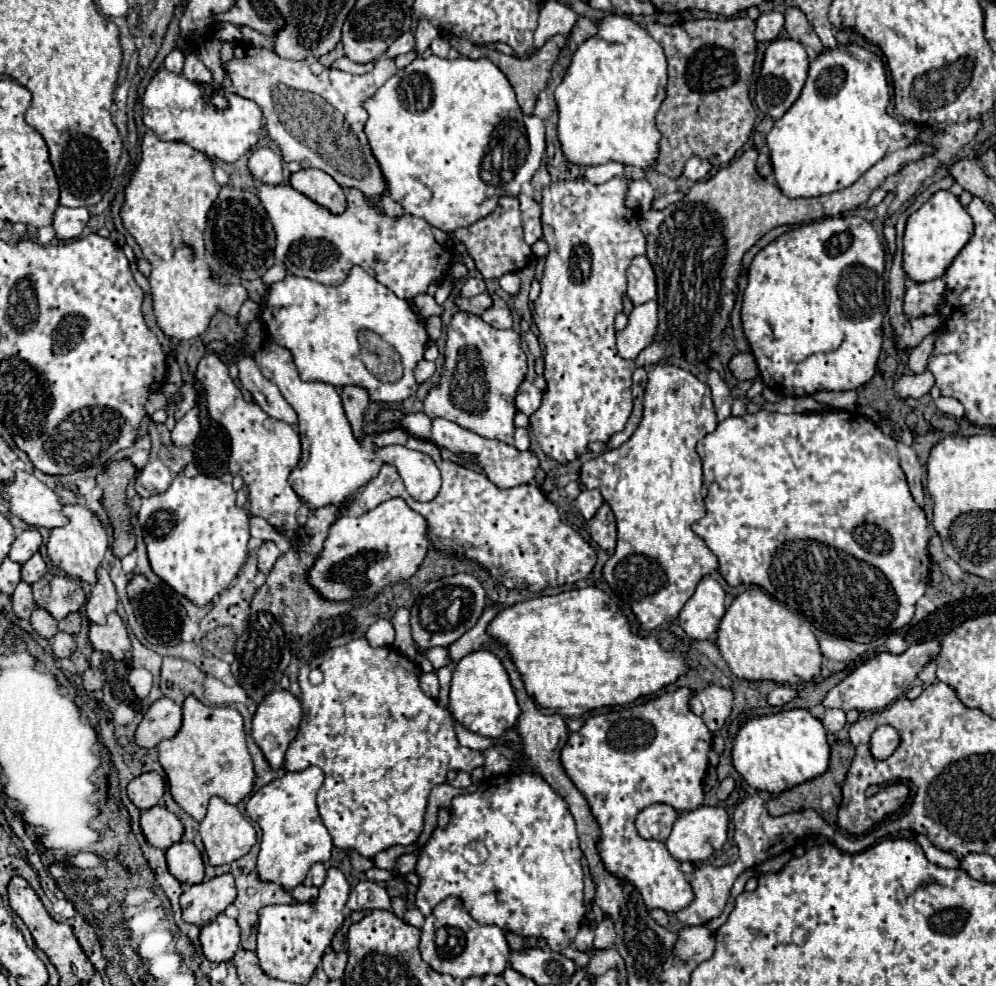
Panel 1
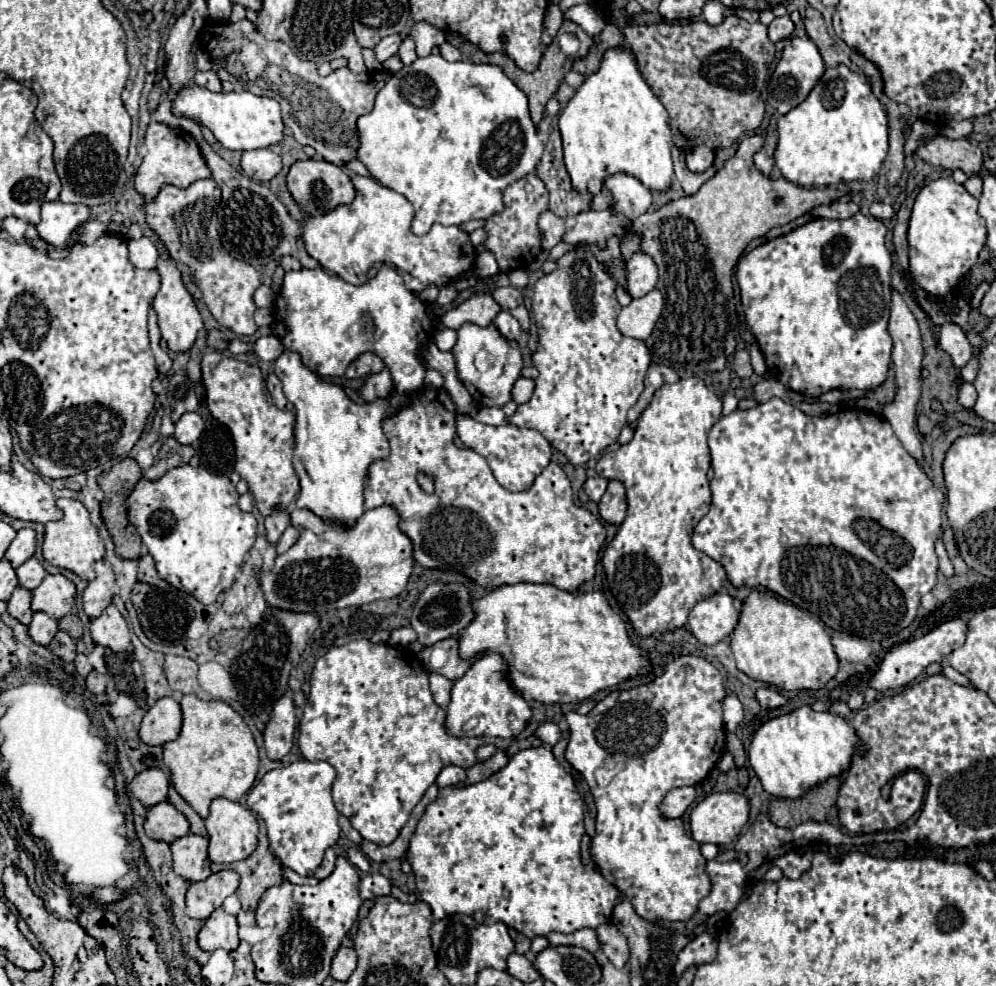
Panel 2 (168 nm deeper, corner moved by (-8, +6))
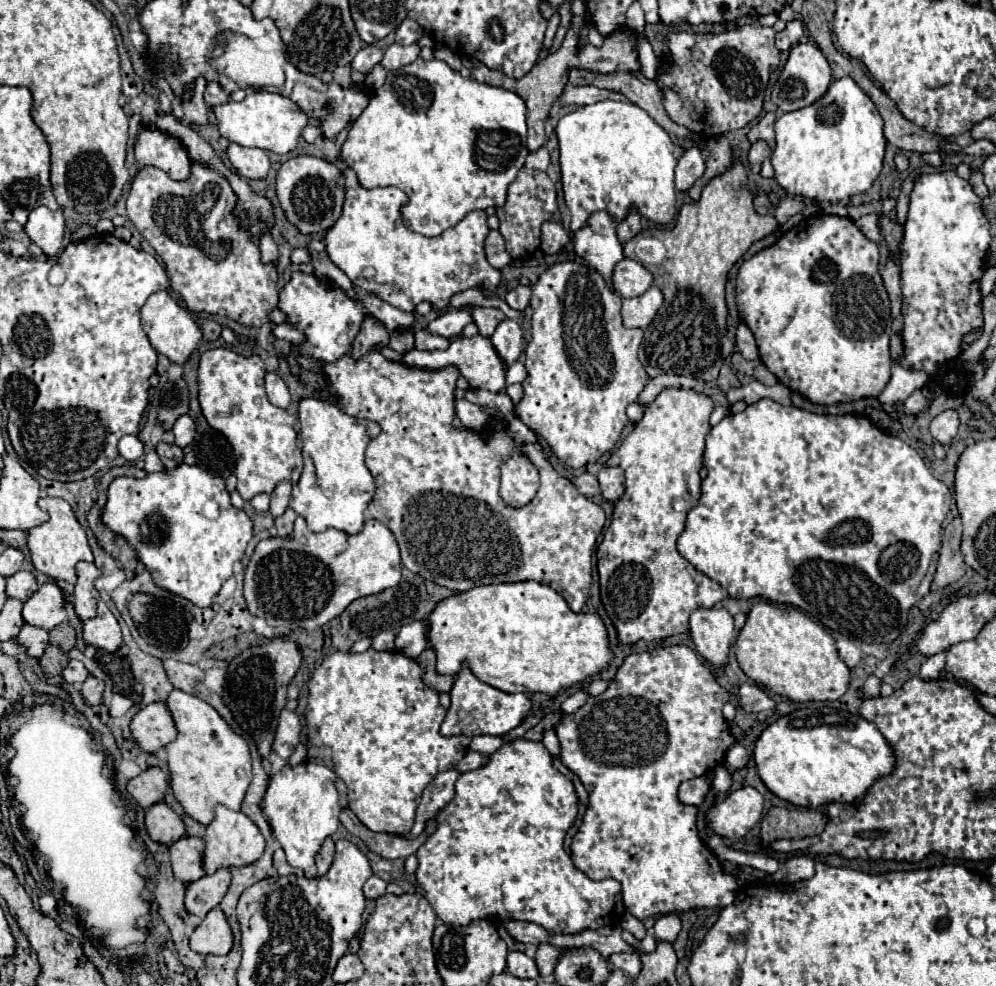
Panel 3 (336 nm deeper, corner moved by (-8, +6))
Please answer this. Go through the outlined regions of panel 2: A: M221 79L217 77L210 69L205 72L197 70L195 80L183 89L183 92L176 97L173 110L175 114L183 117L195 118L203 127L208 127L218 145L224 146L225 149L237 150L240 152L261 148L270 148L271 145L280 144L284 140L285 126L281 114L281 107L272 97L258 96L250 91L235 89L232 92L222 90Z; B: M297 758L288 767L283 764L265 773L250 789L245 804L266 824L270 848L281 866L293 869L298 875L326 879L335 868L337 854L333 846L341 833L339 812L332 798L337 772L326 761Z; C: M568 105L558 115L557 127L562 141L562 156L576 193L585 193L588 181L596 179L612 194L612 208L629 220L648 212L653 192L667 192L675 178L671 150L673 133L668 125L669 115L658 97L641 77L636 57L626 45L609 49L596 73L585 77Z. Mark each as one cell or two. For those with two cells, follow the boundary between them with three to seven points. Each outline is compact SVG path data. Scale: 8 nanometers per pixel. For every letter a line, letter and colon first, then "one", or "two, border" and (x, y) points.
A: two, border (192, 82), (211, 91), (222, 91)
B: two, border (332, 848), (330, 847), (324, 853), (313, 875)
C: two, border (603, 182), (608, 176), (617, 172), (623, 172), (634, 176), (645, 188), (652, 192)

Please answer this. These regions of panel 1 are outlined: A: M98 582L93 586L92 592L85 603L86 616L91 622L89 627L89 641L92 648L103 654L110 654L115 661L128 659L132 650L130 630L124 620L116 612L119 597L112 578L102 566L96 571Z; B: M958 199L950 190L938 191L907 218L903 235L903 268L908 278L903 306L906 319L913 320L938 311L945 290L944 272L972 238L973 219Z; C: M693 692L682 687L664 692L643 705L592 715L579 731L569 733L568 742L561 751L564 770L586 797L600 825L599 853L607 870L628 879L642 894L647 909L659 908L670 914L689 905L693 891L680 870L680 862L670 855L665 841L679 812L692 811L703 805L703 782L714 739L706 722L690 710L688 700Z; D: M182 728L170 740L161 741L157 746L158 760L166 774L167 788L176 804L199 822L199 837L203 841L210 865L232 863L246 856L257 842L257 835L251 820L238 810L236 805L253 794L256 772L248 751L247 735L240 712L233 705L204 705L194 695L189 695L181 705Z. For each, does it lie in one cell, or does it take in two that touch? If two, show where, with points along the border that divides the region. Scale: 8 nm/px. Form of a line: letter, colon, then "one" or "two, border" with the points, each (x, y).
A: two, border (115, 612), (111, 612), (103, 624), (91, 623)
B: two, border (942, 278), (936, 277), (922, 282), (908, 280)
C: two, border (678, 812), (667, 804), (655, 803), (635, 817), (634, 825), (641, 836), (664, 842)
D: two, border (235, 805), (220, 796), (214, 795), (206, 805), (205, 815), (198, 821)

